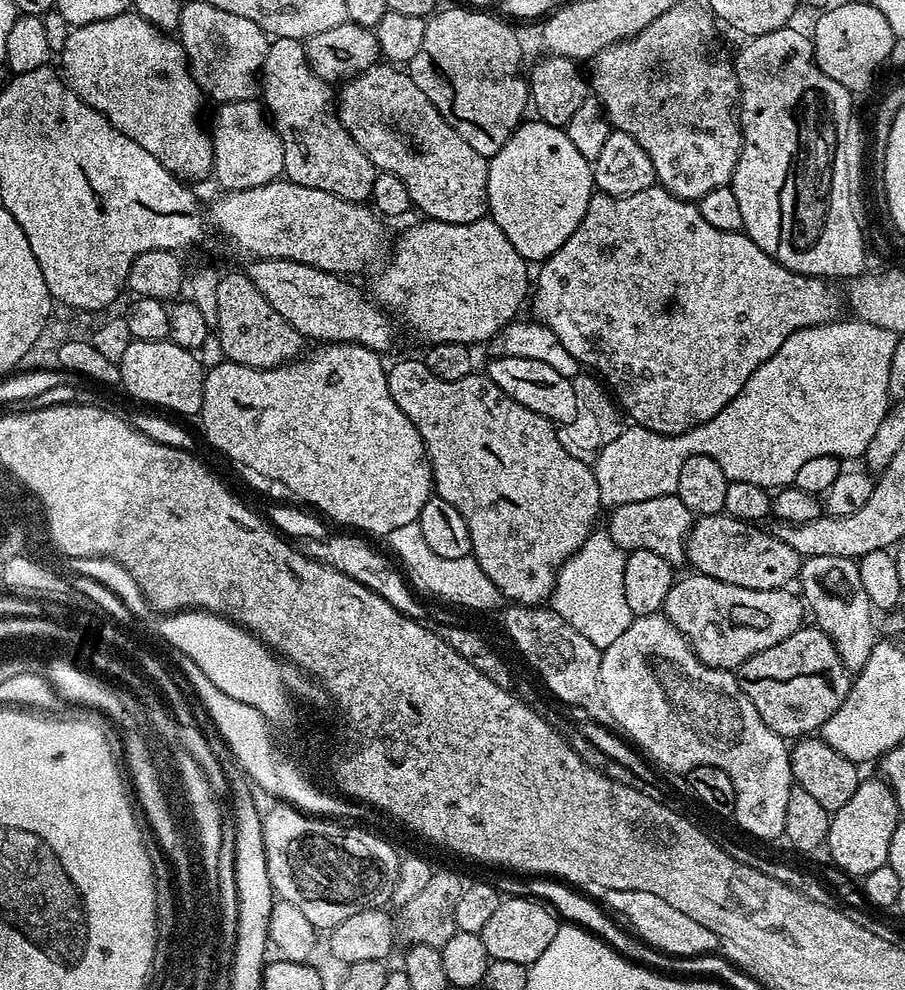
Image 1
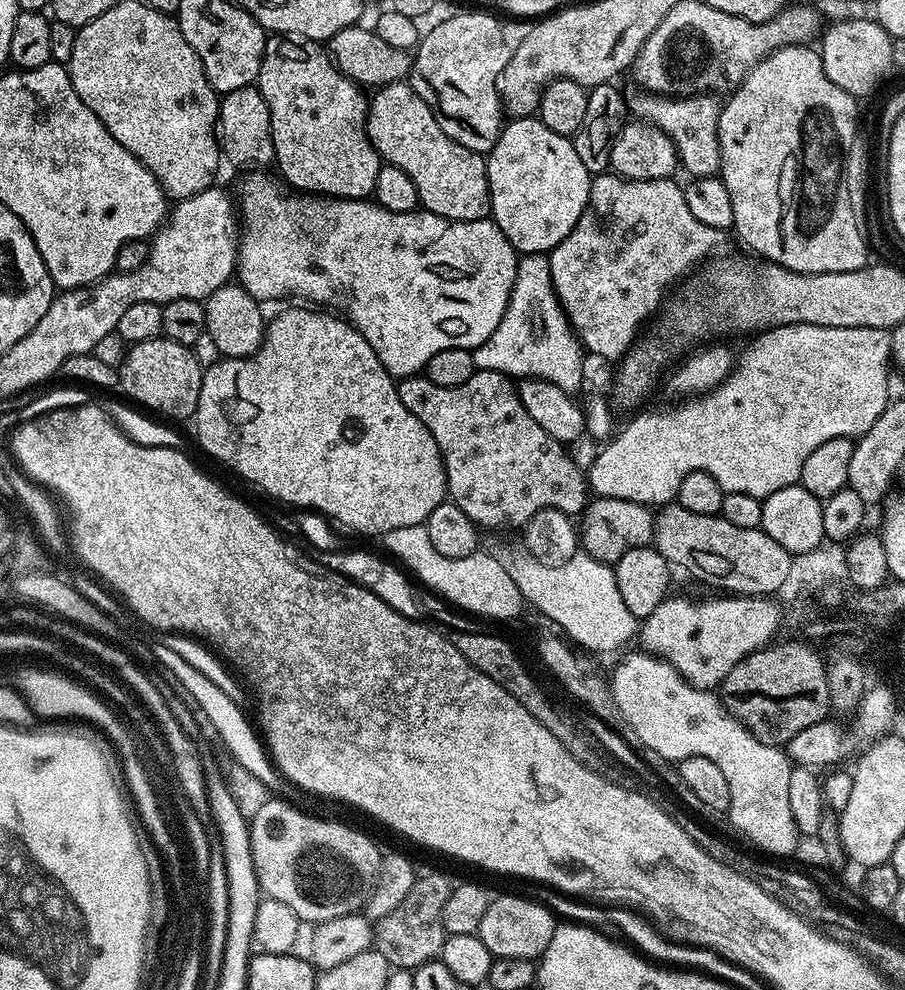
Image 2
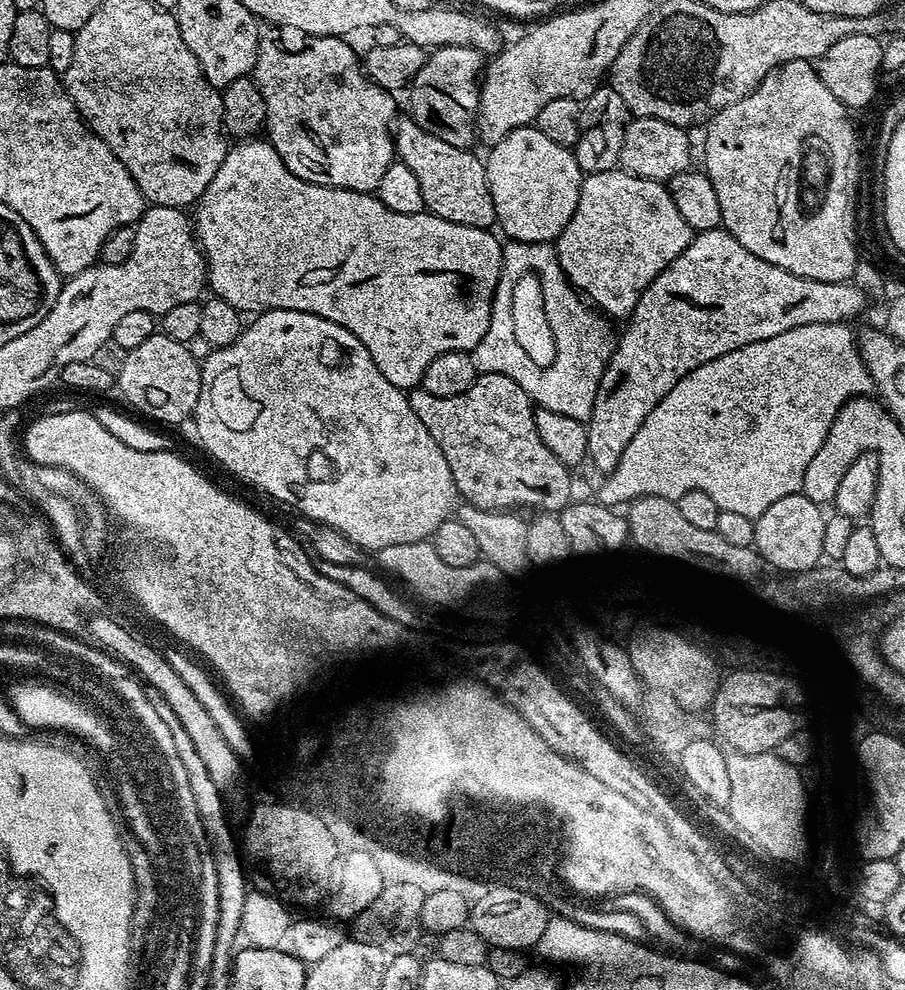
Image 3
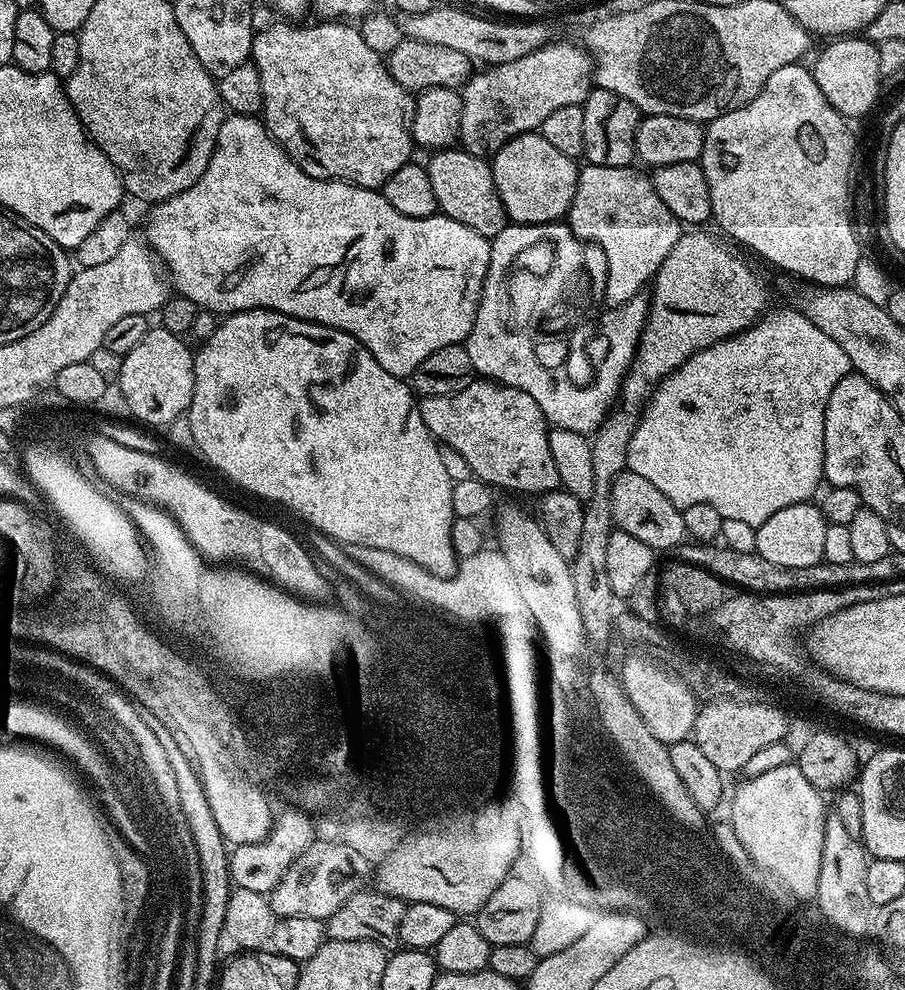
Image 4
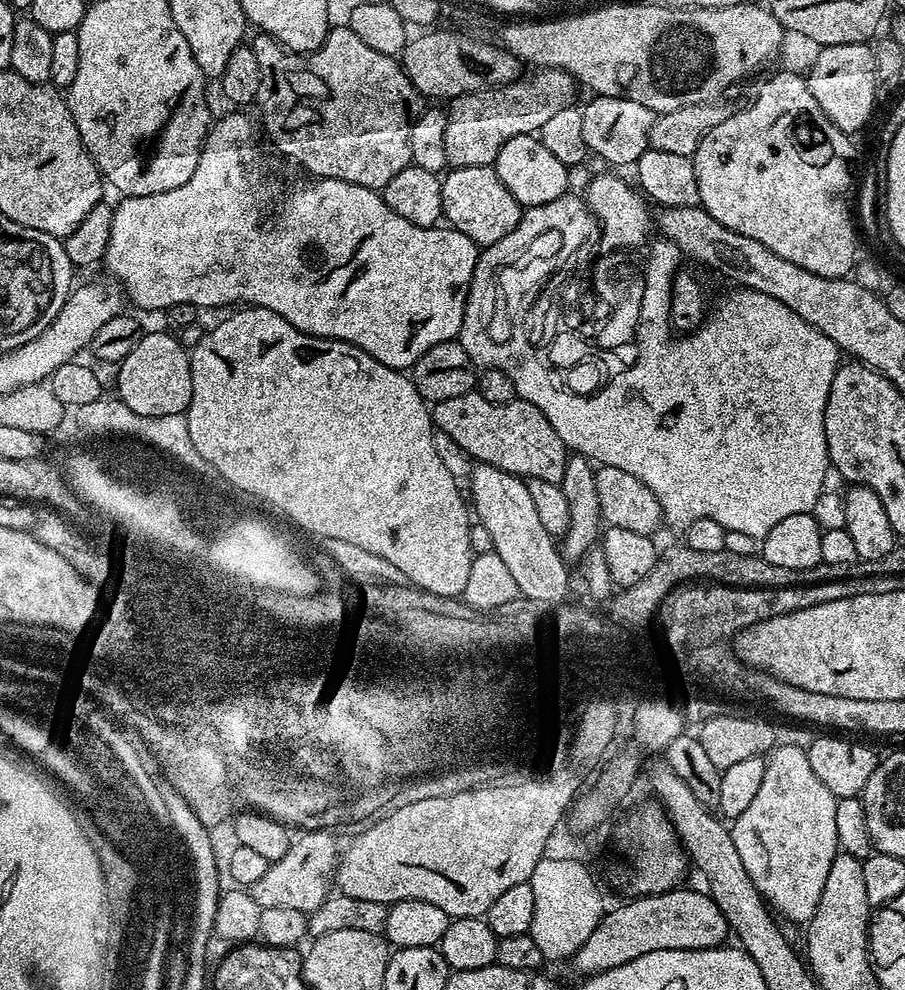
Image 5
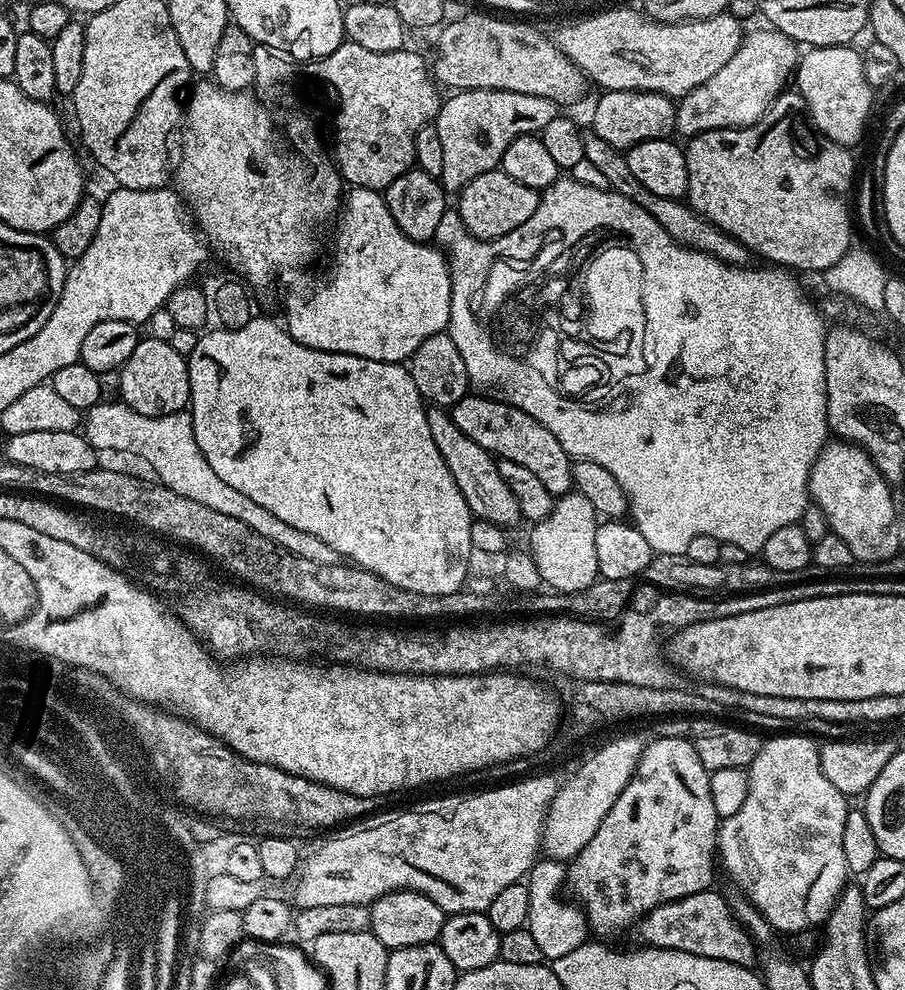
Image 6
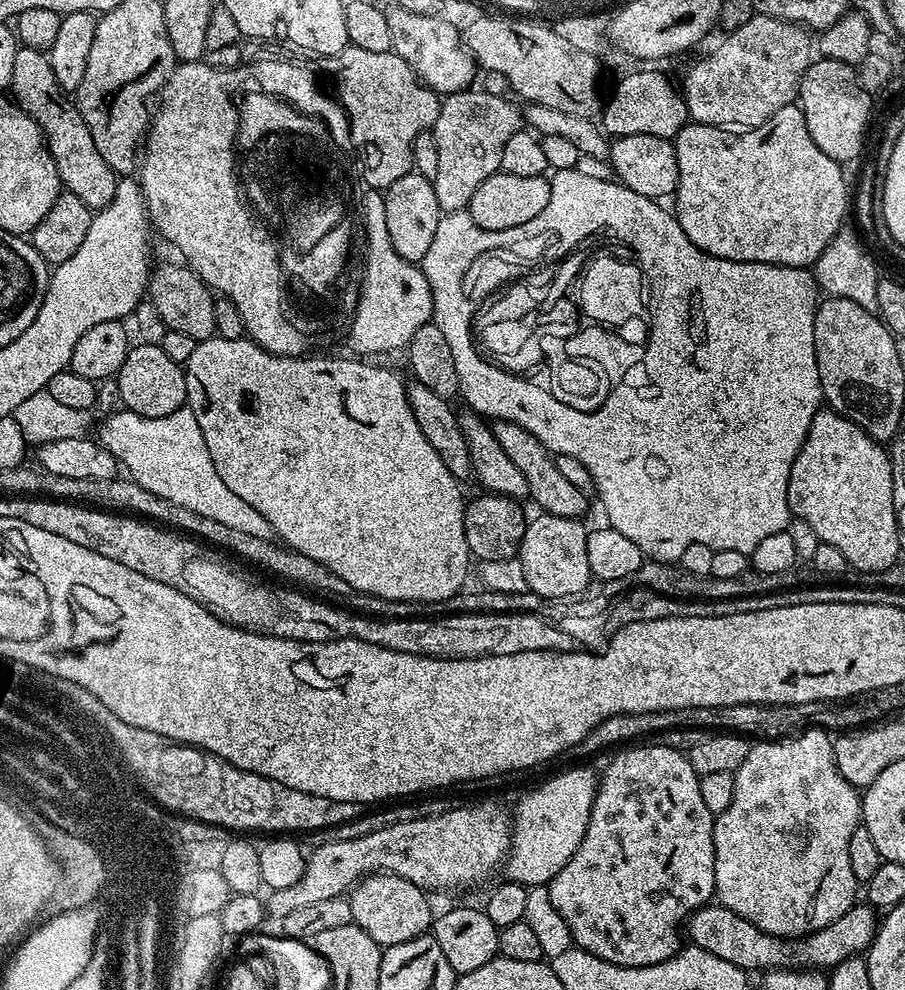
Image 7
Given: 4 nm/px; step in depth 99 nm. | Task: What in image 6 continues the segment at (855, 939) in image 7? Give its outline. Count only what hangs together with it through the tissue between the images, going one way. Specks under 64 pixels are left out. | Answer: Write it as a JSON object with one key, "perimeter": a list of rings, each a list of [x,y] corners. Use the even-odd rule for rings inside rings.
{"perimeter":[[[716,890],[690,894],[686,898],[678,898],[674,902],[666,902],[650,910],[640,919],[639,924],[635,925],[634,932],[640,935],[639,943],[650,948],[682,950],[686,954],[698,954],[702,958],[718,958],[718,962],[734,962],[743,968],[752,968],[758,956],[752,935],[737,922],[731,903],[727,899],[723,900]]]}

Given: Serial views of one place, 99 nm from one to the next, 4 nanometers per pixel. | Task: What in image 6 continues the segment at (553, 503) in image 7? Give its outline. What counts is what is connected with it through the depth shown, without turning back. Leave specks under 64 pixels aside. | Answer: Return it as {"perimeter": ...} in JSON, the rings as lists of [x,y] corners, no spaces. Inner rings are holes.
{"perimeter":[[[469,394],[457,403],[453,404],[450,411],[454,418],[454,426],[466,434],[478,446],[482,446],[486,451],[501,460],[518,462],[518,466],[526,466],[526,470],[532,471],[538,479],[542,481],[542,486],[553,498],[565,496],[573,491],[572,466],[566,450],[562,450],[562,442],[542,426],[526,410],[518,410],[518,406],[508,404],[499,398],[493,398],[488,394]]]}

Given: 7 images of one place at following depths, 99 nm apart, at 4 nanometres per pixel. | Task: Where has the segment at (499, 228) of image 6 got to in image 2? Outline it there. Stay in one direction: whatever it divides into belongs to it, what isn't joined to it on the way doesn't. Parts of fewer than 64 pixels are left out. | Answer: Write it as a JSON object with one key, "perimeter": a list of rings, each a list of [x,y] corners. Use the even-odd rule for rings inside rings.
{"perimeter":[[[411,83],[385,84],[373,96],[366,121],[368,137],[383,163],[406,170],[414,190],[418,190],[423,211],[447,220],[485,219],[492,210],[485,157],[450,138]]]}

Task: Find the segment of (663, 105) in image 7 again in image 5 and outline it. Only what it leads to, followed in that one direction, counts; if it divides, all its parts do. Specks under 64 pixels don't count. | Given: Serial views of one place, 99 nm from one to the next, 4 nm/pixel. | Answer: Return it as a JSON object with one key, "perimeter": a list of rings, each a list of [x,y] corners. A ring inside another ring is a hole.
{"perimeter":[[[593,95],[591,99],[592,101],[582,108],[582,127],[586,133],[589,153],[593,157],[601,156],[608,166],[635,165],[638,157],[650,147],[648,139],[657,113],[642,106],[642,102],[630,102],[630,98],[625,96]]]}

